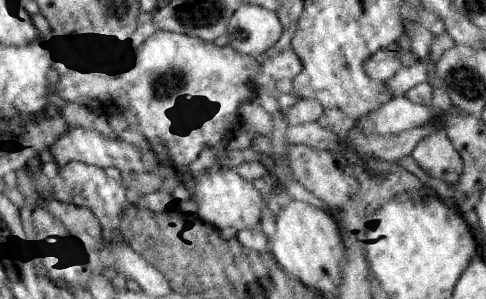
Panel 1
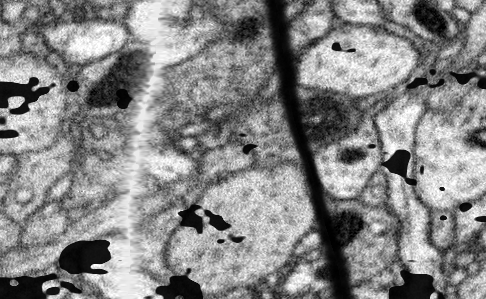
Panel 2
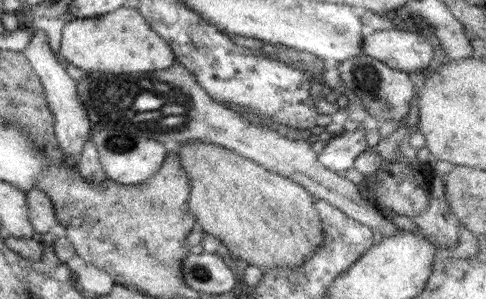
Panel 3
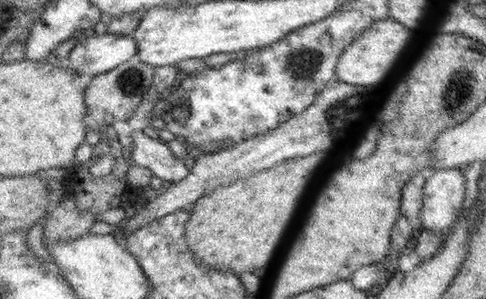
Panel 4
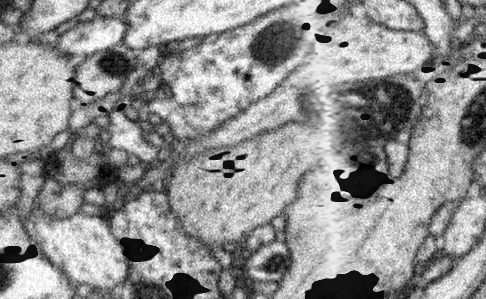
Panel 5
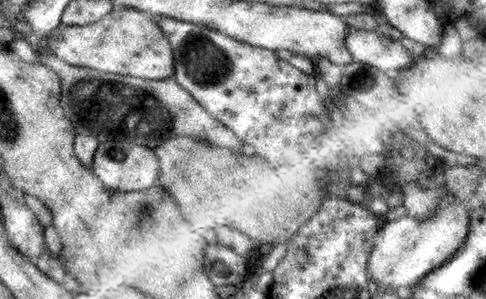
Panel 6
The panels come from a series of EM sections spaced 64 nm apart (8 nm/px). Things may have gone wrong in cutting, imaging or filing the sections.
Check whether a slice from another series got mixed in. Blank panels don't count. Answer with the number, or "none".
1

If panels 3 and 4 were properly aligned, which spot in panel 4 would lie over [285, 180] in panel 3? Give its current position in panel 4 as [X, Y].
[223, 191]

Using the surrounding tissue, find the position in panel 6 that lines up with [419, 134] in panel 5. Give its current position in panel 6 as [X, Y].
[61, 128]

